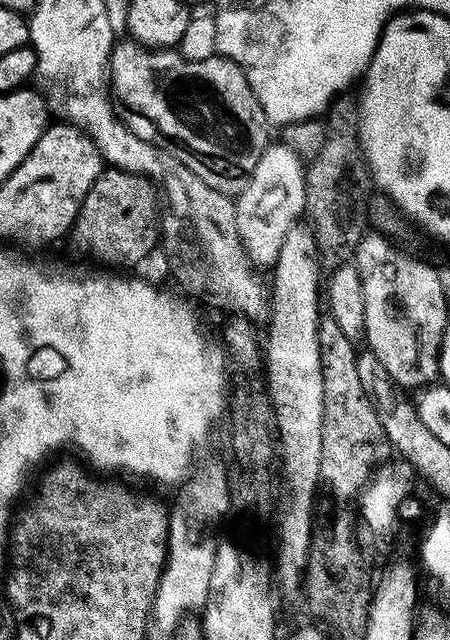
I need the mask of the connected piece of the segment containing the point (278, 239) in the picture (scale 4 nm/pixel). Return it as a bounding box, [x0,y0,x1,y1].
[234,141,305,269]

